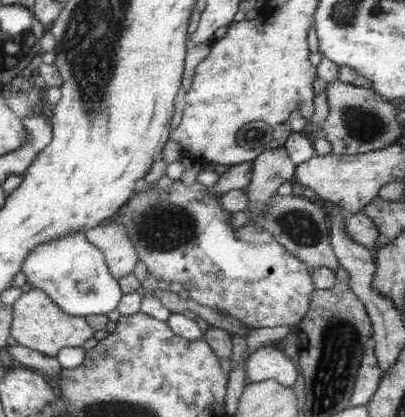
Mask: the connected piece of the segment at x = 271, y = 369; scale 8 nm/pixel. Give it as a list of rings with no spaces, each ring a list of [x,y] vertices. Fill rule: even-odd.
[[[268,344],[250,355],[246,365],[246,375],[249,383],[274,379],[278,384],[291,387],[298,379],[298,369],[284,353],[272,349]]]

